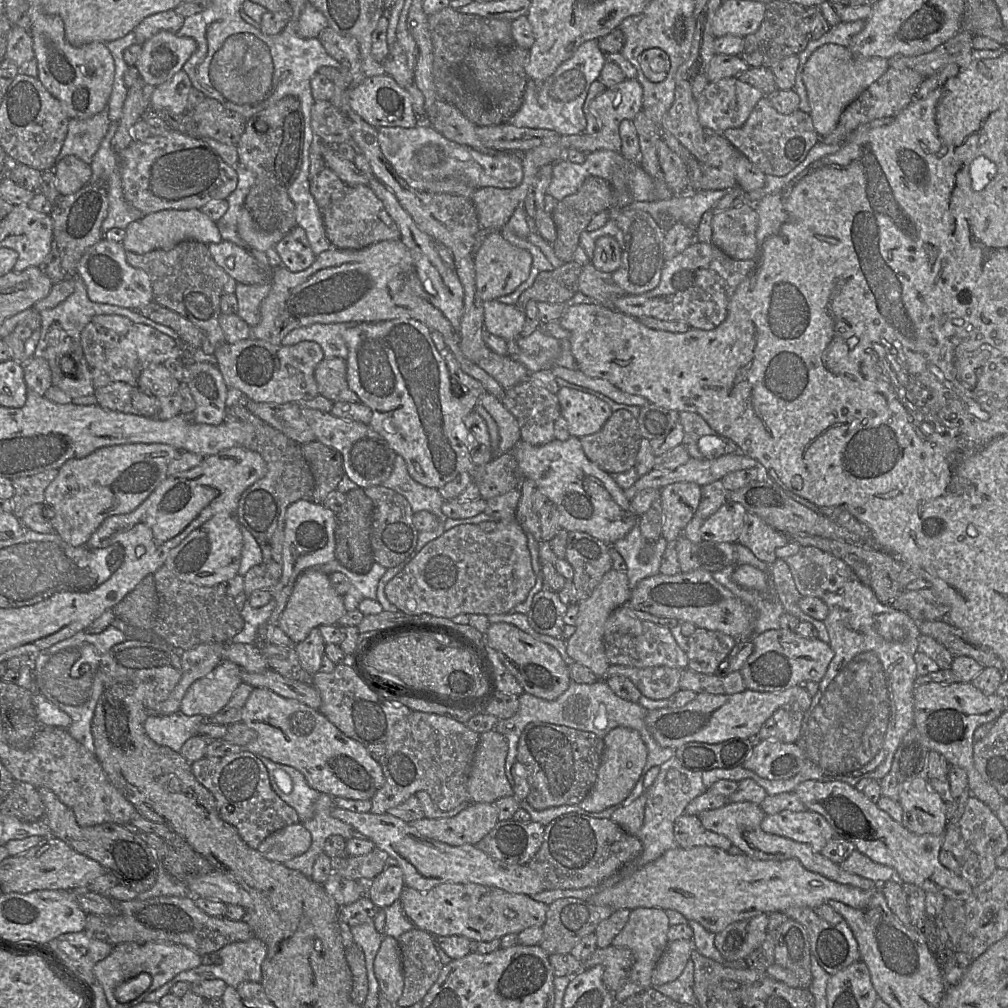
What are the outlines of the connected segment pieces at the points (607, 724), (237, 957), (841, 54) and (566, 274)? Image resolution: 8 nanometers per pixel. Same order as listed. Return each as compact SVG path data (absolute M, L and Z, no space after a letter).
M599 679L593 684L570 682L567 690L558 698L552 701L538 698L525 691L519 696L519 710L508 719L499 720L495 730L502 734L508 742L508 755L505 764L505 774L511 786L514 785L512 766L516 761L517 747L520 736L527 724L531 722L546 722L555 725L562 725L581 731L594 733L600 738L612 729L622 726L637 730L647 746L648 756L641 773L646 775L650 768L660 766L672 756L675 750L660 746L648 731L645 724L645 717L648 710L639 703L633 703L617 696L605 680Z
M251 937L247 941L238 941L225 945L218 951L209 954L209 956L215 959L221 958L220 963L210 965L201 964L191 970L183 971L176 975L170 982L147 995L144 1001L158 1003L163 996L170 994L171 987L177 982L187 982L191 985L193 982L200 980L222 979L227 985L235 988L244 981L261 982L262 963L264 962L266 955L266 944L255 937Z
M826 44L816 49L804 66L803 82L811 108L810 116L818 135L830 134L846 107L877 81L889 67L888 59L857 58L847 47L836 44Z
M572 260L551 271L540 272L533 285L525 290L515 304L525 312L528 301L566 304L579 291L582 265Z

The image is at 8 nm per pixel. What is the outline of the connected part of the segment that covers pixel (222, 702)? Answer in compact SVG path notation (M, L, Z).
M223 659L207 676L196 680L184 695L180 711L187 716L209 718L229 702L242 683L241 667Z

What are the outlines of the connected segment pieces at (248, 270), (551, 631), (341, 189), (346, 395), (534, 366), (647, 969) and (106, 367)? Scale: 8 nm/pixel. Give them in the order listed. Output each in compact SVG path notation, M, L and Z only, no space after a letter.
M222 240L211 243L208 249L217 263L237 283L263 285L271 283L274 268L263 268L247 248Z
M542 589L533 598L527 618L538 633L563 639L564 615L568 606L552 589Z
M327 166L316 177L310 180L310 192L321 214L323 209L341 199L346 189L347 185Z
M339 357L324 358L315 369L319 394L332 402L361 402L349 387L346 360Z
M540 326L527 337L519 336L517 344L519 354L510 356L523 364L530 373L557 366L555 359L560 355L560 343Z
M637 908L631 910L625 927L612 941L612 945L614 946L630 949L635 957L635 961L627 981L618 991L613 993L614 999L618 1003L622 1003L630 996L642 993L653 986L651 980L652 973L667 947L667 933L670 926L669 918L663 909Z
M90 321L81 332L81 345L95 389L117 381L135 386L142 371L150 364L163 364L168 359L182 358L182 346L178 341L142 323L133 323L127 333L118 334Z

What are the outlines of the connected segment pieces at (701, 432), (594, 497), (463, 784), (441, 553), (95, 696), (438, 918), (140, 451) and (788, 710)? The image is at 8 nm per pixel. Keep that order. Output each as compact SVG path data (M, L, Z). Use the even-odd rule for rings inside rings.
M680 412L679 422L683 426L684 438L683 445L687 449L690 457L695 459L710 459L709 452L704 451L700 447L700 440L702 437L721 436L718 432L712 429L709 424L697 413L694 412Z
M570 436L565 441L554 439L539 446L520 440L511 452L521 477L532 479L537 489L556 504L561 529L586 532L612 546L638 525L639 516L632 511L624 490L611 474L587 458L579 438Z
M412 711L394 725L385 741L386 752L379 760L385 783L371 798L371 812L387 813L418 791L426 791L441 811L470 802L467 783L479 736L450 716Z
M500 519L491 532L482 530L479 524L462 524L445 531L428 542L418 554L393 577L385 587L391 603L408 614L431 614L452 619L458 614L502 614L509 613L525 601L536 583L532 568L527 535L515 519Z
M112 624L96 634L82 630L39 651L30 663L35 690L70 716L69 734L91 753L94 753L91 722L97 701L104 691L100 680L100 661L114 645L126 639L127 636Z
M443 883L427 891L405 886L401 893L404 914L415 928L436 936L464 936L488 942L533 927L543 927L548 906L525 894L513 894L475 883Z
M132 443L120 444L114 446L102 447L80 459L70 459L66 461L58 470L58 474L45 490L45 505L52 507L53 516L50 518L50 523L53 526L54 532L57 533L61 539L71 546L84 546L89 540L90 536L102 524L102 522L113 515L127 514L134 511L154 490L168 477L168 465L178 456L180 451L174 447L163 443Z
M802 687L798 694L778 708L762 725L757 733L759 740L774 740L783 743L796 743L801 734L805 713L809 709L812 697Z

